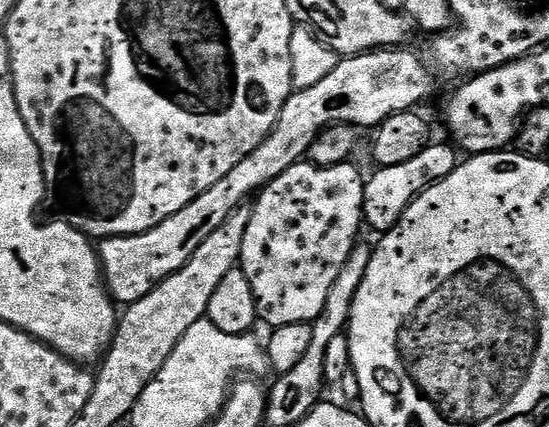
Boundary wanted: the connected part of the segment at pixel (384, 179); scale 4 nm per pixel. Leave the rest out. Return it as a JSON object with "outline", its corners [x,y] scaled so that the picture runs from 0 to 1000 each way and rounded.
{"outline":[[[785,330],[772,349],[765,349],[765,358],[758,358],[758,368],[734,377],[730,386],[689,391],[683,410],[665,422],[659,511],[668,534],[674,529],[687,546],[712,541],[729,518],[736,489],[743,489],[743,480],[767,447],[780,445],[787,431],[800,429],[827,403],[838,379],[838,363],[818,333],[812,335]]]}

